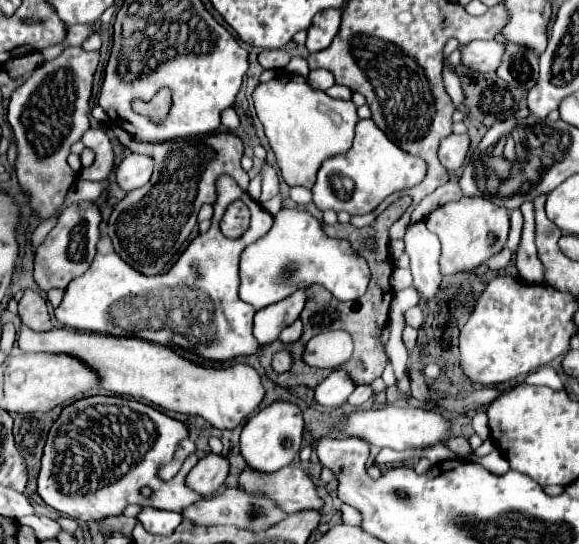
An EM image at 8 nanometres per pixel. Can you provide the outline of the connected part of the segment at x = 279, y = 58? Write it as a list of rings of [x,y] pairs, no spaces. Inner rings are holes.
[[[273,49],[273,51],[261,51],[259,53],[259,65],[263,69],[283,69],[289,63],[289,53],[283,49]]]

